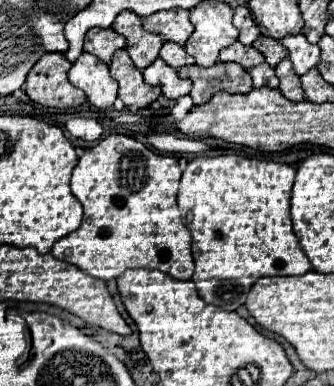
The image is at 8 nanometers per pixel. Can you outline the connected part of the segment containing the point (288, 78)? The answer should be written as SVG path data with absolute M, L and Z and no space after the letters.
M285 57L285 59L275 67L275 71L277 71L277 77L279 77L279 81L281 81L279 91L281 91L287 99L291 99L291 101L303 101L305 95L303 95L303 89L301 89L301 83L299 83L299 75L295 73L291 61Z

